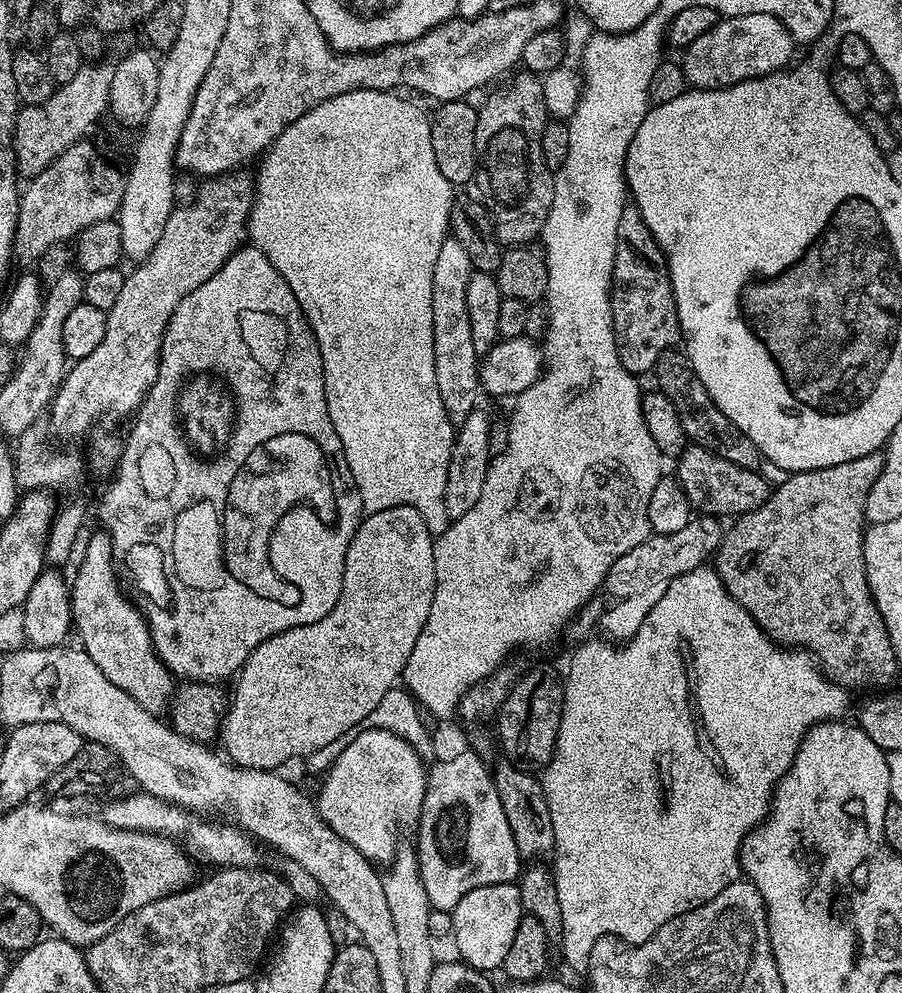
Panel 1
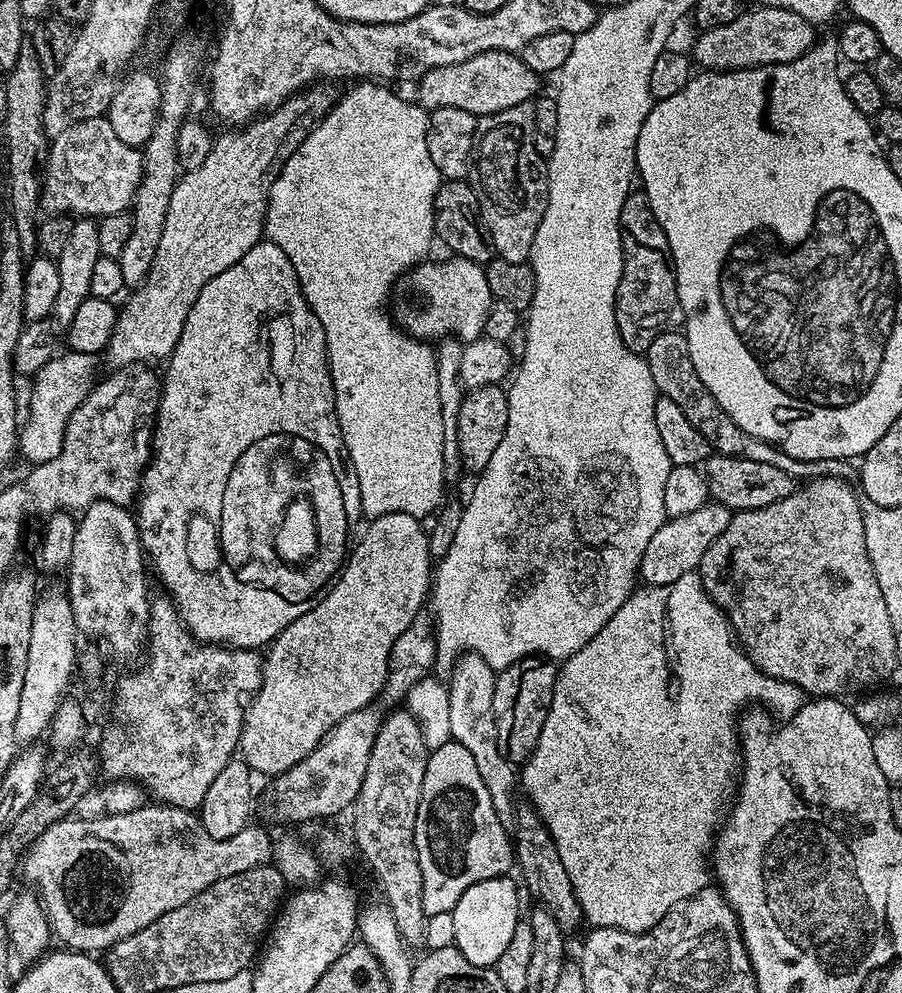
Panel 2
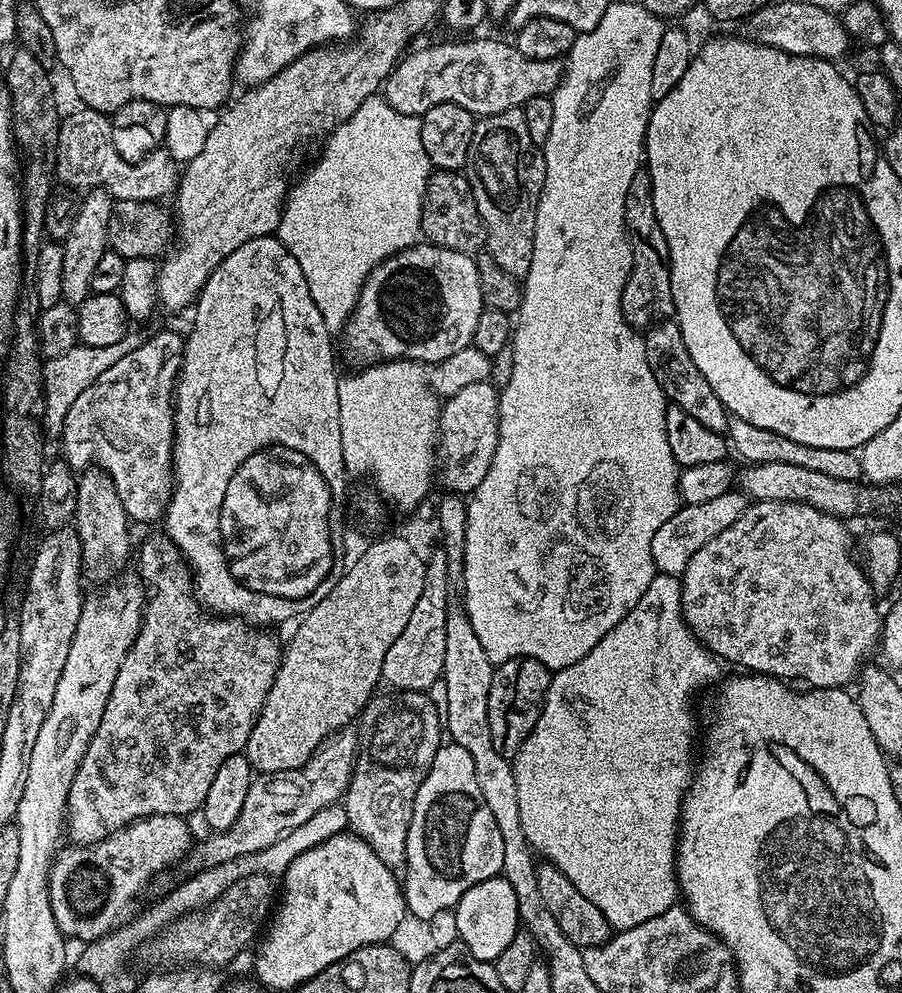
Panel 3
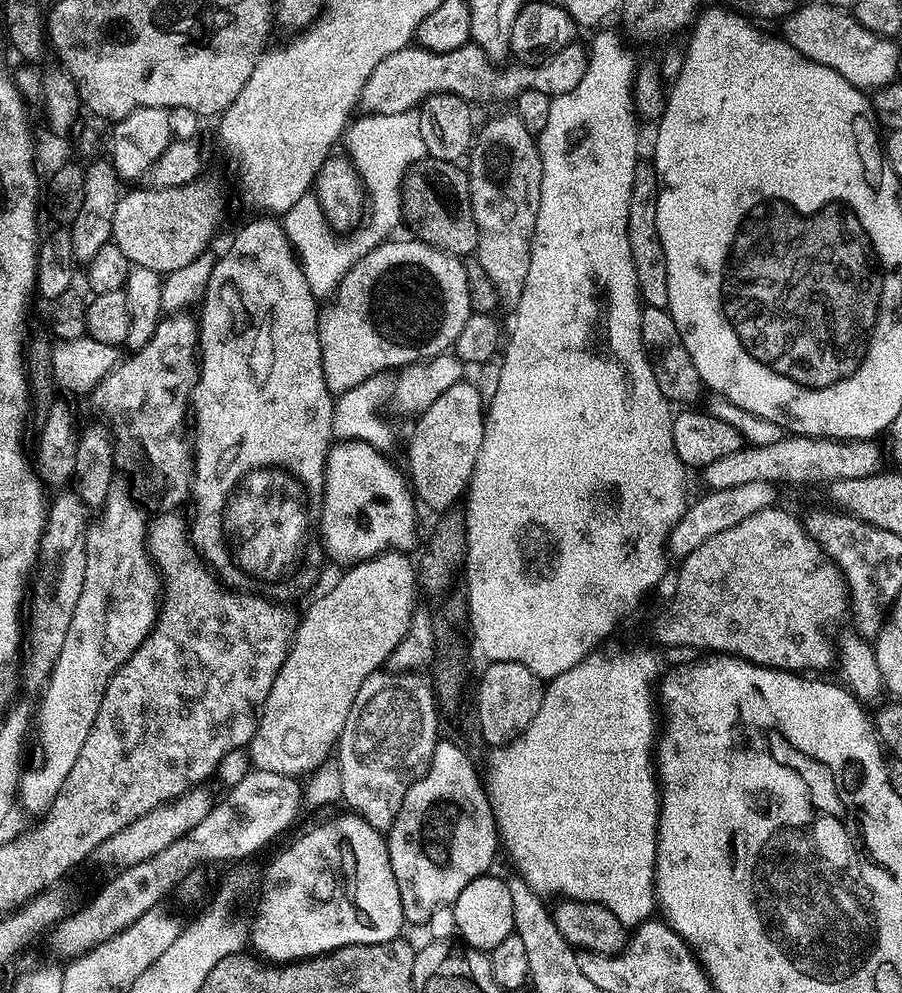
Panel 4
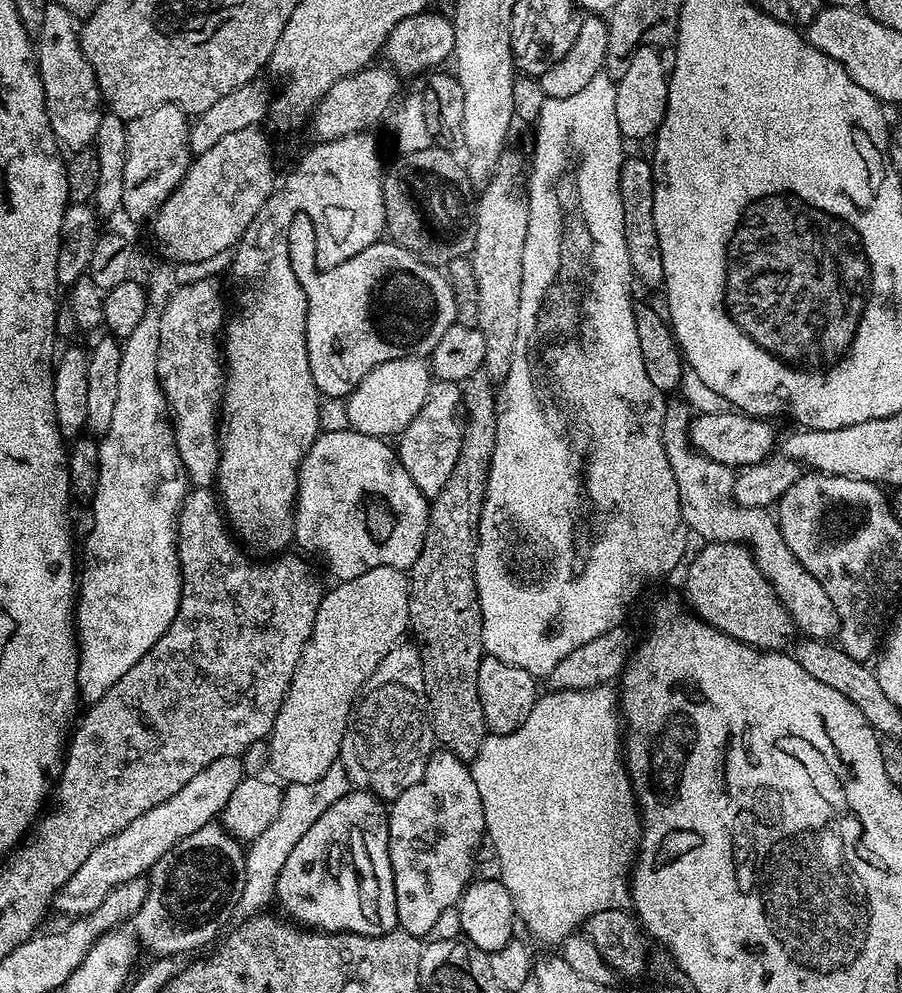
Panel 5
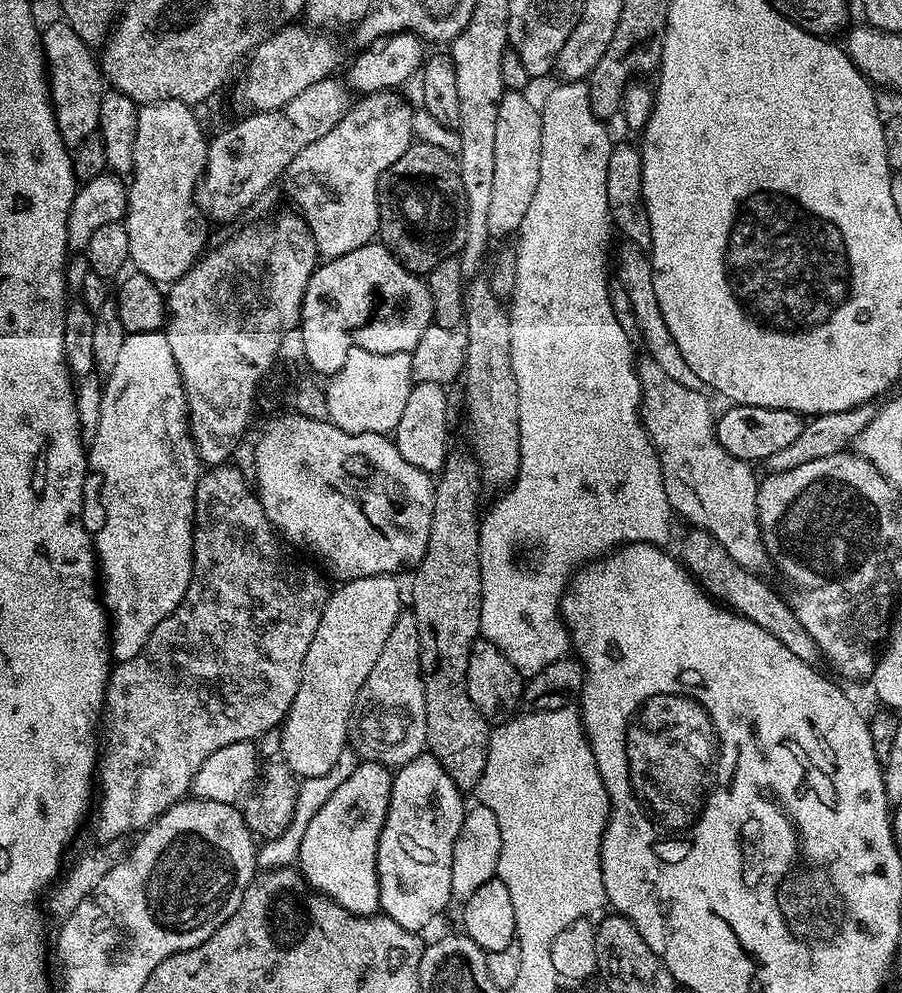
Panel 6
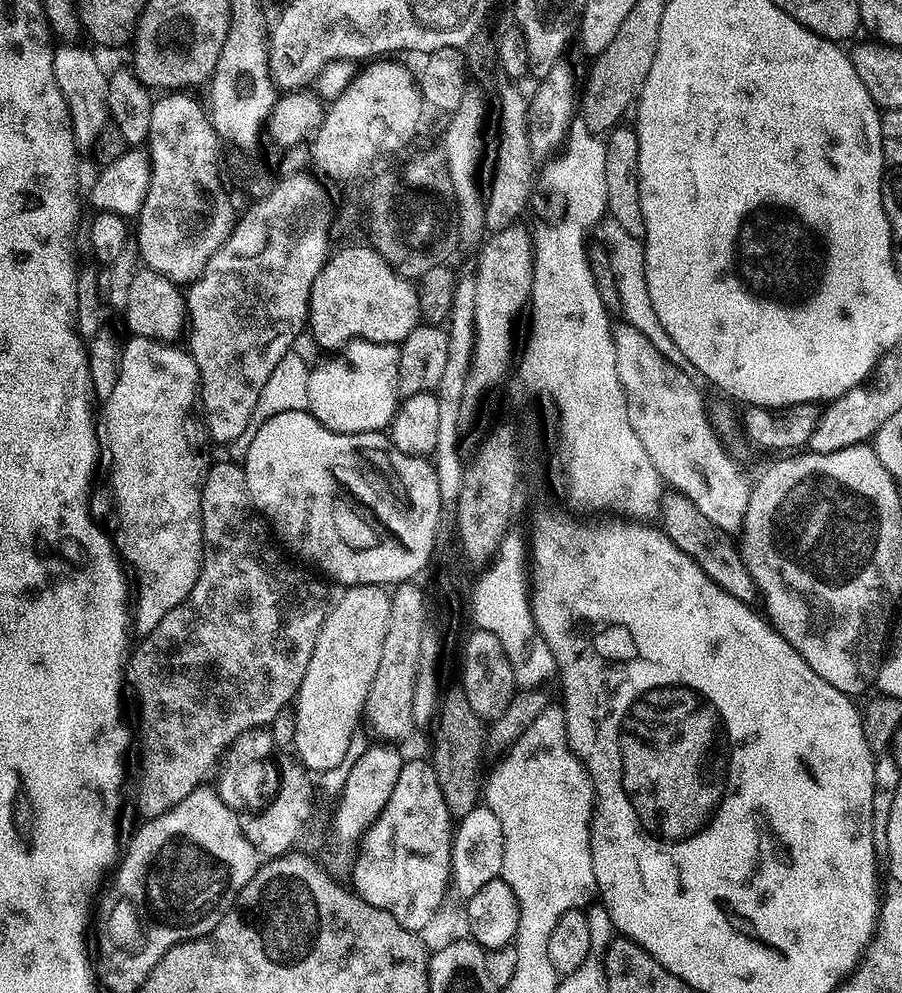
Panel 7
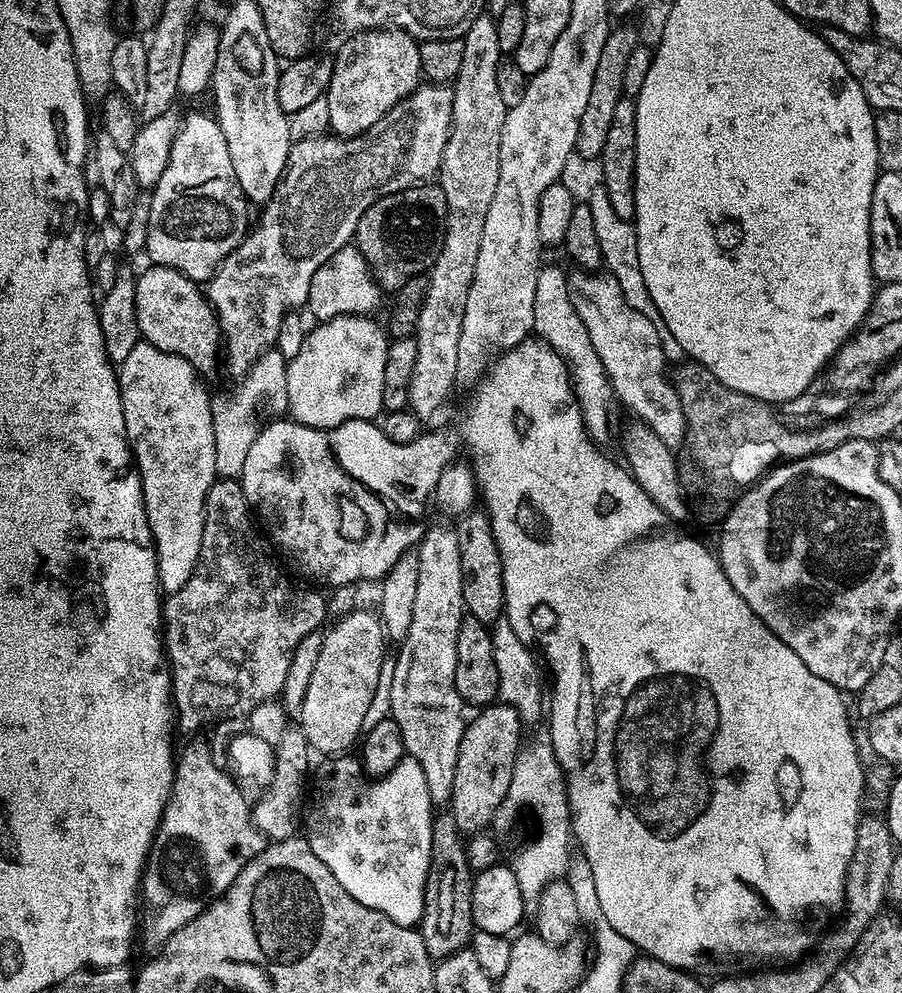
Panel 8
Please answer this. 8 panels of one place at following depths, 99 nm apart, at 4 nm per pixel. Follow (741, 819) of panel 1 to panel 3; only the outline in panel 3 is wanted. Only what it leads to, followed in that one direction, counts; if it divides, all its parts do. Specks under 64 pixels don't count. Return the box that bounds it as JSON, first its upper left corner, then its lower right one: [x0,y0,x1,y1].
[512,574,721,929]

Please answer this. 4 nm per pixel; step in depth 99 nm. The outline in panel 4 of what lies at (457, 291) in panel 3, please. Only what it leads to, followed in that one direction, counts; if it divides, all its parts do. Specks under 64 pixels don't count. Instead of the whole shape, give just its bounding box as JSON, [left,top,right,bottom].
[319,238,472,394]

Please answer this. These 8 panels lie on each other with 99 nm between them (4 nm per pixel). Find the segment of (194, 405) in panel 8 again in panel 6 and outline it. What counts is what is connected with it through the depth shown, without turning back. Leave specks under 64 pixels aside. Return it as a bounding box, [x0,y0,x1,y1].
[86,331,202,661]

